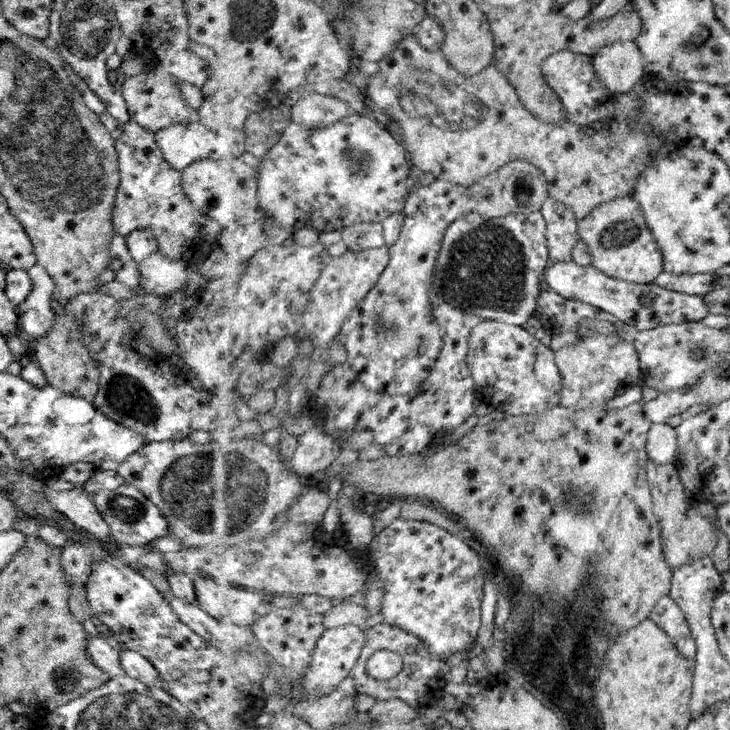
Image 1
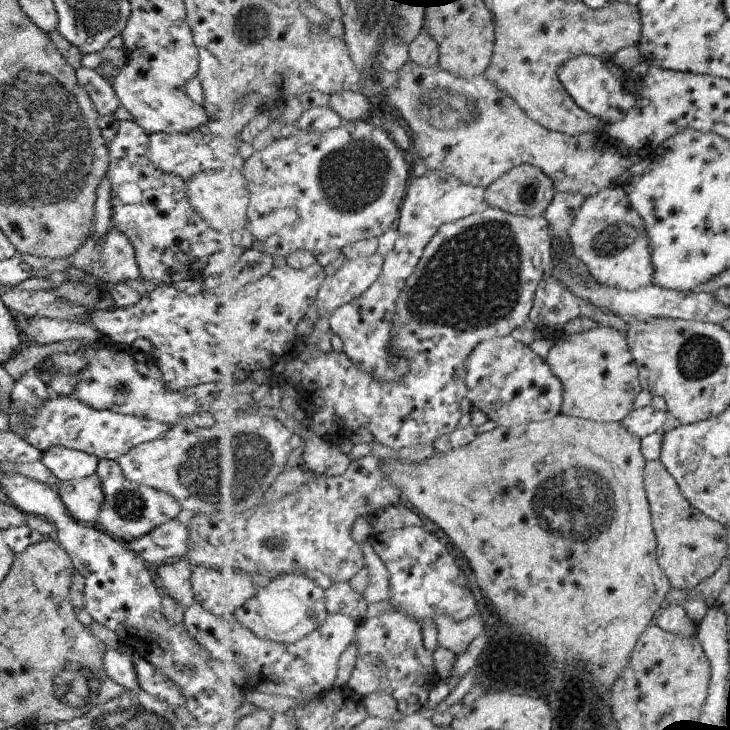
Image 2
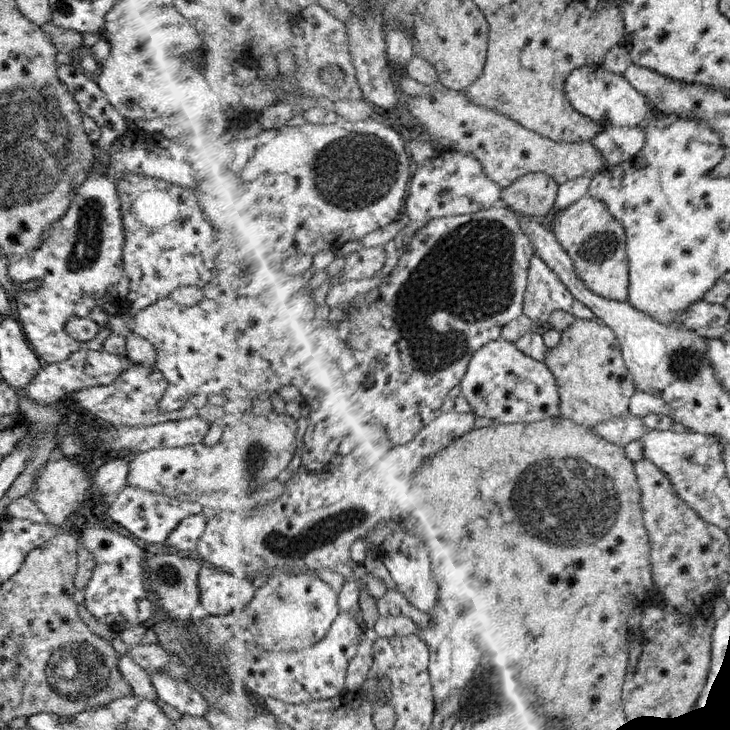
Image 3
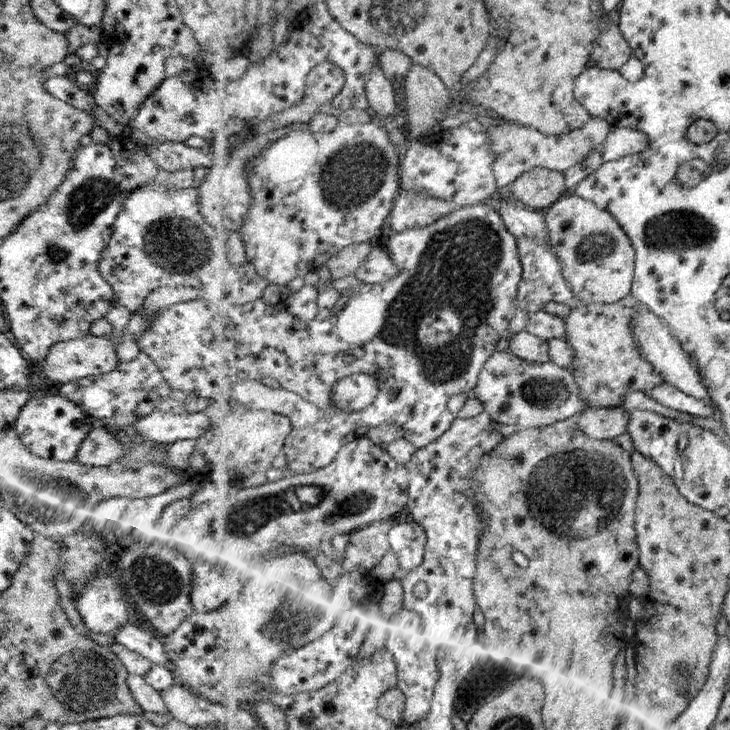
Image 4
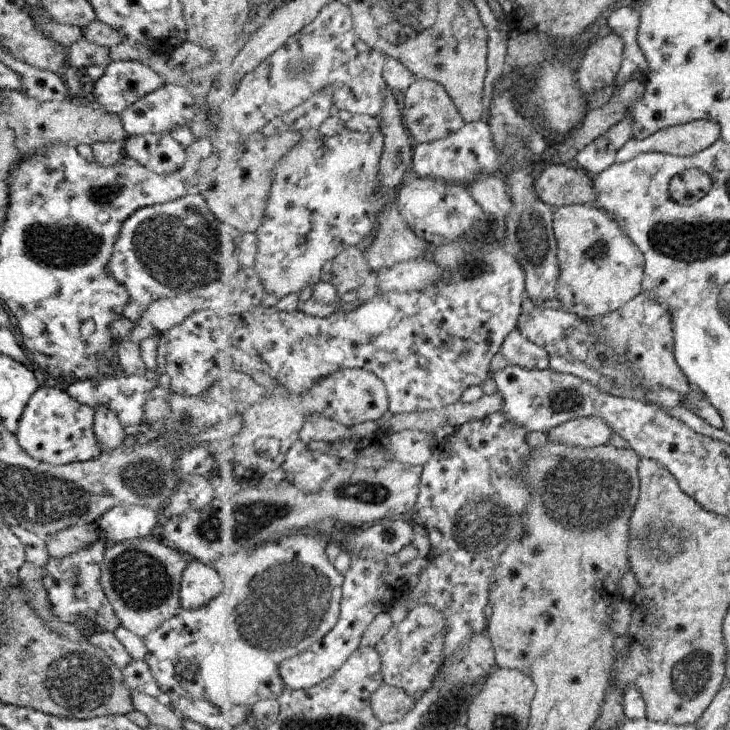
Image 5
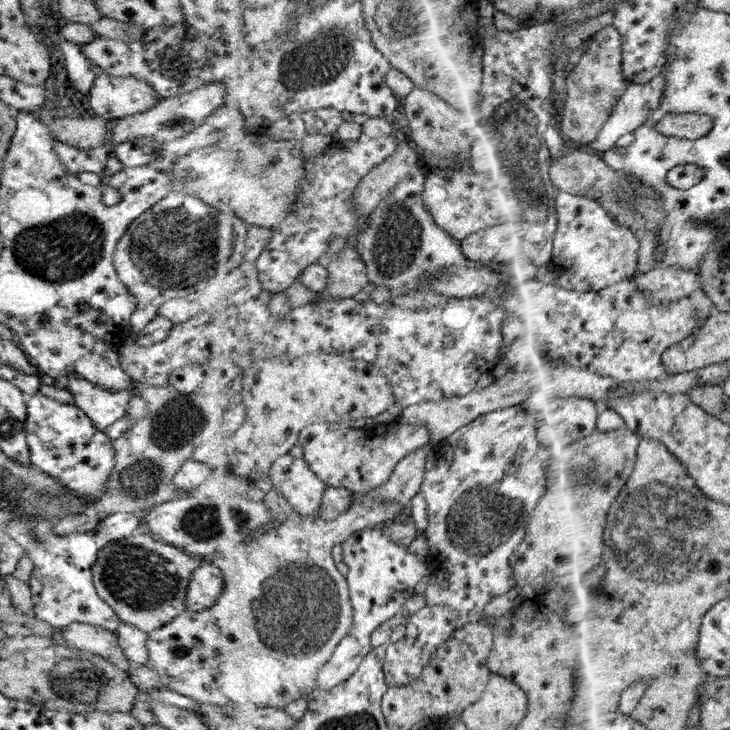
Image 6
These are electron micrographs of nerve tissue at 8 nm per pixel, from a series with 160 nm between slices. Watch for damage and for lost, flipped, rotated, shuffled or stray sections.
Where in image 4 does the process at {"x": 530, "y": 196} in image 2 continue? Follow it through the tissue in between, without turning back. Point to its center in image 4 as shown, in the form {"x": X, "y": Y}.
{"x": 540, "y": 188}

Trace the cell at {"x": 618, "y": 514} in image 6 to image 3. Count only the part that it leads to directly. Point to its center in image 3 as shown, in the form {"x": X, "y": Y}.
{"x": 693, "y": 560}

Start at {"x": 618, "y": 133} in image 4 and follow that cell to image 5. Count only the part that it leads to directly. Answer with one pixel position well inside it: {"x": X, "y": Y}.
{"x": 687, "y": 139}

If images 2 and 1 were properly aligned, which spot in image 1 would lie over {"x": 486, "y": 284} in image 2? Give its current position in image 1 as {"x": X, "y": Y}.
{"x": 493, "y": 278}

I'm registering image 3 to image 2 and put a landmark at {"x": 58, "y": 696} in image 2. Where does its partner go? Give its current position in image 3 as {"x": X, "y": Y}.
{"x": 59, "y": 687}

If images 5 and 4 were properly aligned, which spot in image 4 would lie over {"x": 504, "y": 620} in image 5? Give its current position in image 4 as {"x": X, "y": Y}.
{"x": 498, "y": 618}

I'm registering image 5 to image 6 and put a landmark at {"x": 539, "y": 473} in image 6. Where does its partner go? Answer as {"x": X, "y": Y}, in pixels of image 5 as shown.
{"x": 542, "y": 470}

